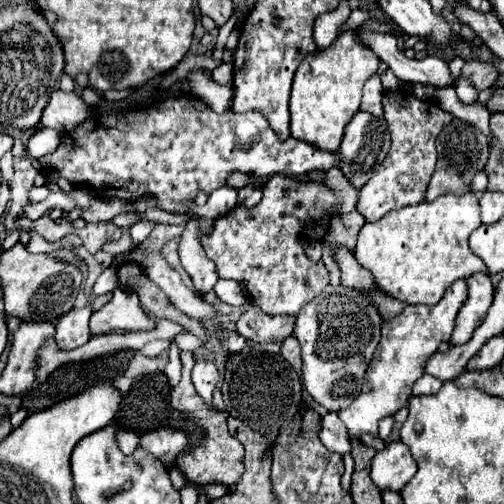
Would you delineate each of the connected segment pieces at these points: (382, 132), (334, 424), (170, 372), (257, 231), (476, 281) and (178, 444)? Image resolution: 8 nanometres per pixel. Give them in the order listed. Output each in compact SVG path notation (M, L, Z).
M358 111L352 121L346 125L346 133L340 145L340 165L338 169L344 173L344 177L356 187L360 189L372 175L374 171L380 167L380 163L386 159L390 149L390 133L386 127L384 117L376 117L372 113L364 113Z
M328 413L322 419L322 429L320 429L320 441L330 449L340 455L350 453L350 437L348 431L344 429L344 423L340 421L338 413Z
M172 343L172 347L170 347L170 363L168 363L166 369L164 369L170 387L176 387L178 381L180 381L180 369L182 369L182 363L180 363L178 353L180 353L180 349L176 347L176 343Z
M274 175L264 185L264 197L254 209L236 205L230 213L226 213L214 221L212 231L200 239L200 245L204 247L208 259L214 261L218 275L222 279L234 279L234 281L242 283L252 299L252 303L256 307L260 307L264 313L298 315L298 311L308 301L312 301L320 293L320 289L324 289L330 281L330 275L328 275L324 263L314 263L304 255L304 249L300 243L300 231L308 221L318 219L322 213L336 211L336 203L338 203L338 195L332 193L324 183L298 183L290 177Z
M476 273L468 277L468 299L462 305L458 317L456 317L456 329L452 333L450 345L462 345L466 343L474 329L484 321L494 297L494 287L488 275Z
M160 427L142 437L140 447L156 455L166 467L172 467L176 455L190 443L190 433L178 427Z

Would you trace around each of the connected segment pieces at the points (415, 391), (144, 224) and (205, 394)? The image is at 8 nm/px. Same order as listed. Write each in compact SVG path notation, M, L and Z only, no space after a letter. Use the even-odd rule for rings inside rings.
M422 375L416 383L416 387L412 387L412 395L430 395L436 393L442 387L442 381L432 377L432 375Z
M140 221L140 223L132 225L130 227L130 237L132 237L134 247L142 247L142 243L146 241L146 237L150 235L152 229L154 229L154 223L150 223L150 221Z
M206 359L196 361L196 365L192 369L192 383L194 383L198 395L204 399L204 403L210 409L213 409L212 391L216 387L218 379L220 379L220 373L218 373L214 363L210 363Z

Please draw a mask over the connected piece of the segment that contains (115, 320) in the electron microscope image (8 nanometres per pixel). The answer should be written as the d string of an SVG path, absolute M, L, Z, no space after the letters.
M118 287L114 291L114 297L110 303L106 303L102 309L94 311L90 317L90 329L94 335L108 333L114 329L120 331L152 331L156 327L154 321L150 321L138 303L138 295L132 289Z

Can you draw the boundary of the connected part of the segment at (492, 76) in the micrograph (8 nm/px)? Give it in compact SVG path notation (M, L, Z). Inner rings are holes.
M468 61L464 65L464 69L462 69L462 75L468 77L478 91L482 91L482 89L488 89L488 87L496 85L496 81L500 77L500 71L498 71L498 67L494 63Z

